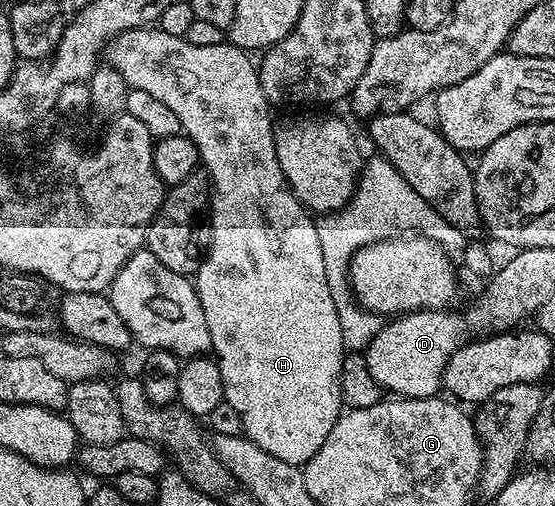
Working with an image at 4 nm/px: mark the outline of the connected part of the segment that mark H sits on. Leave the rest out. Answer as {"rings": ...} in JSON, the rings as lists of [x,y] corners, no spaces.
{"rings":[[[150,27],[148,29],[132,29],[131,31],[123,31],[117,37],[113,38],[107,46],[107,57],[109,53],[108,68],[119,71],[119,75],[123,75],[123,79],[129,84],[130,89],[138,89],[139,91],[147,91],[147,95],[155,95],[155,99],[171,107],[171,111],[175,111],[175,115],[181,124],[181,132],[185,136],[190,137],[197,145],[197,150],[201,156],[201,165],[204,172],[209,175],[209,183],[211,186],[211,210],[213,209],[213,230],[210,231],[209,237],[213,242],[209,245],[209,250],[205,253],[205,258],[200,258],[197,271],[195,274],[195,284],[197,294],[199,295],[199,303],[203,303],[203,315],[207,319],[207,331],[211,331],[211,343],[213,344],[211,353],[216,358],[219,371],[223,375],[223,391],[225,392],[225,401],[231,403],[231,407],[235,407],[235,411],[239,411],[239,419],[243,419],[244,436],[254,441],[259,447],[263,447],[263,451],[267,451],[267,455],[275,455],[275,459],[283,459],[283,463],[291,463],[292,465],[301,467],[306,461],[309,461],[315,455],[315,451],[319,451],[319,447],[323,447],[323,439],[327,439],[327,435],[331,435],[331,427],[335,427],[338,417],[343,412],[343,402],[341,399],[341,372],[343,371],[343,359],[347,352],[343,343],[343,335],[341,334],[341,324],[339,323],[339,315],[335,311],[335,299],[331,295],[331,291],[327,287],[327,267],[323,267],[323,246],[319,244],[319,231],[317,230],[317,221],[311,216],[310,210],[302,205],[300,198],[293,193],[293,189],[289,186],[288,179],[284,177],[283,169],[280,167],[279,159],[276,157],[276,143],[274,141],[275,122],[271,112],[271,106],[267,95],[263,95],[263,87],[259,83],[259,75],[257,74],[258,66],[248,52],[240,49],[230,43],[223,45],[183,45],[182,38],[175,35],[167,35],[165,31],[158,27]]]}

